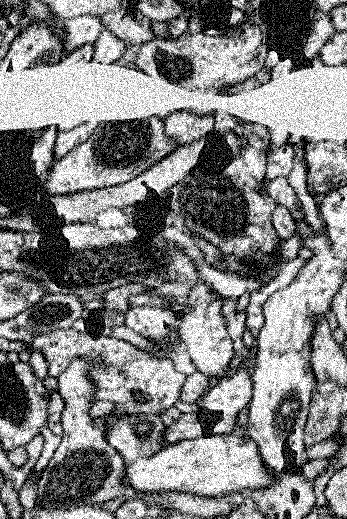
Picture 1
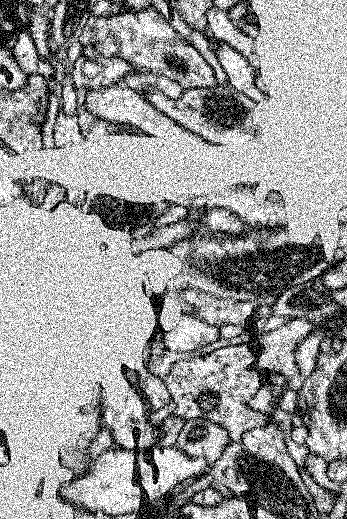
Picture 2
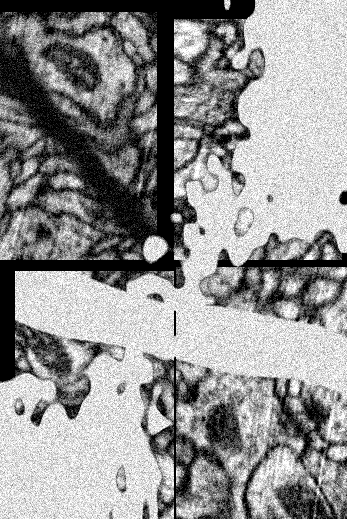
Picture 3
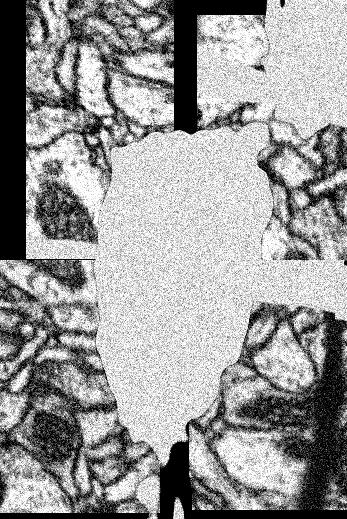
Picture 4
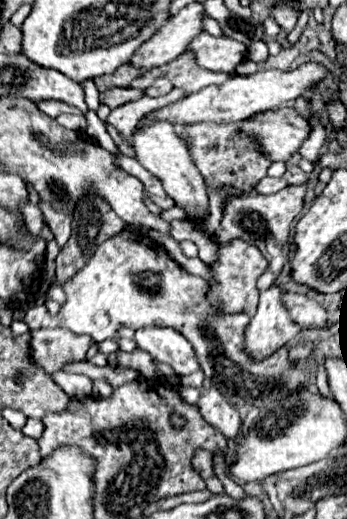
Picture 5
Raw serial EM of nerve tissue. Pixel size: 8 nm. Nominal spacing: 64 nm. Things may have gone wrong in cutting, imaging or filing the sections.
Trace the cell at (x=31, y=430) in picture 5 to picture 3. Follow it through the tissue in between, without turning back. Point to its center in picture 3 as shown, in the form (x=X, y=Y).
(x=342, y=453)

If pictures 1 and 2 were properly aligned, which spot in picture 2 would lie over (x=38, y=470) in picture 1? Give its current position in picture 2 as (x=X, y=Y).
(x=314, y=489)

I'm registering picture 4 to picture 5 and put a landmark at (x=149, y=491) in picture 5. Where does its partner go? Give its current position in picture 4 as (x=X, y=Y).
(x=346, y=495)

